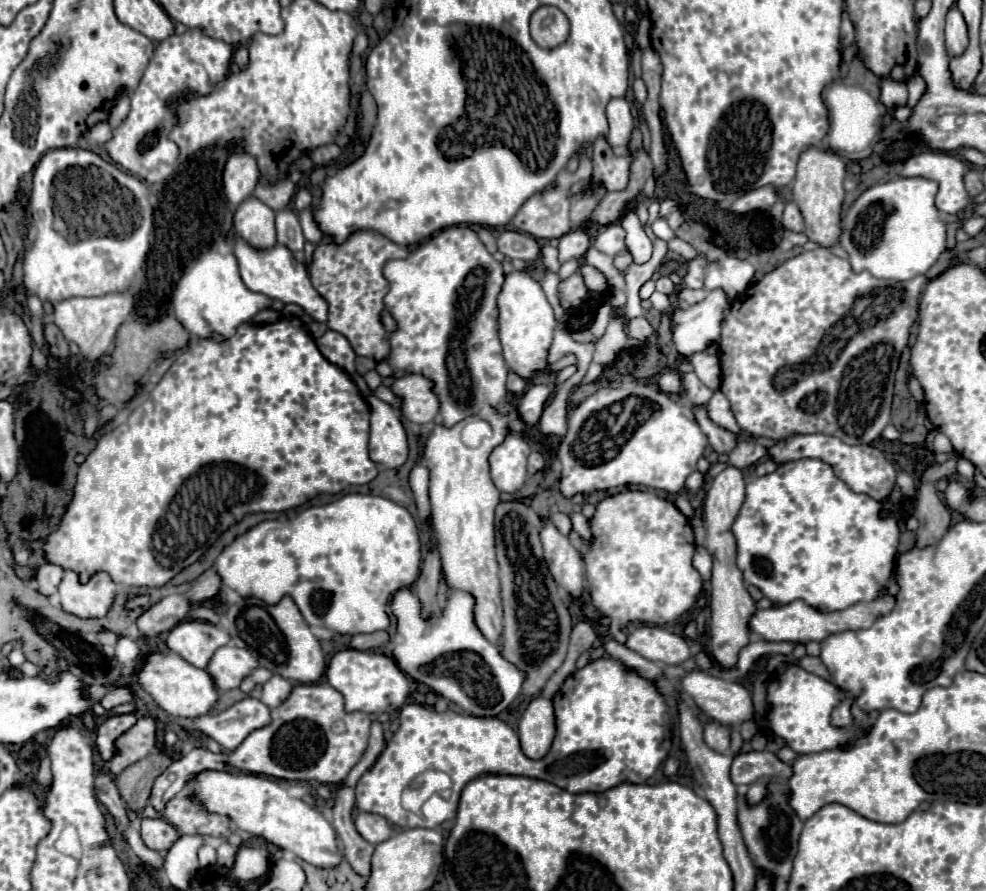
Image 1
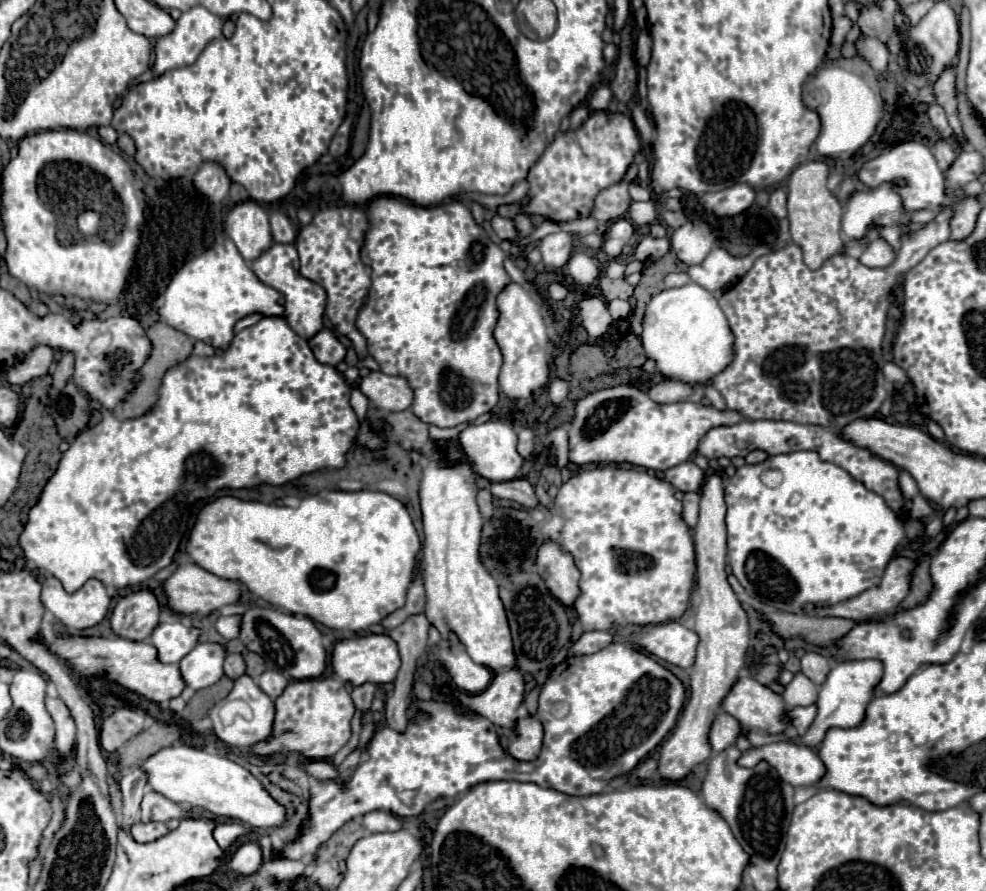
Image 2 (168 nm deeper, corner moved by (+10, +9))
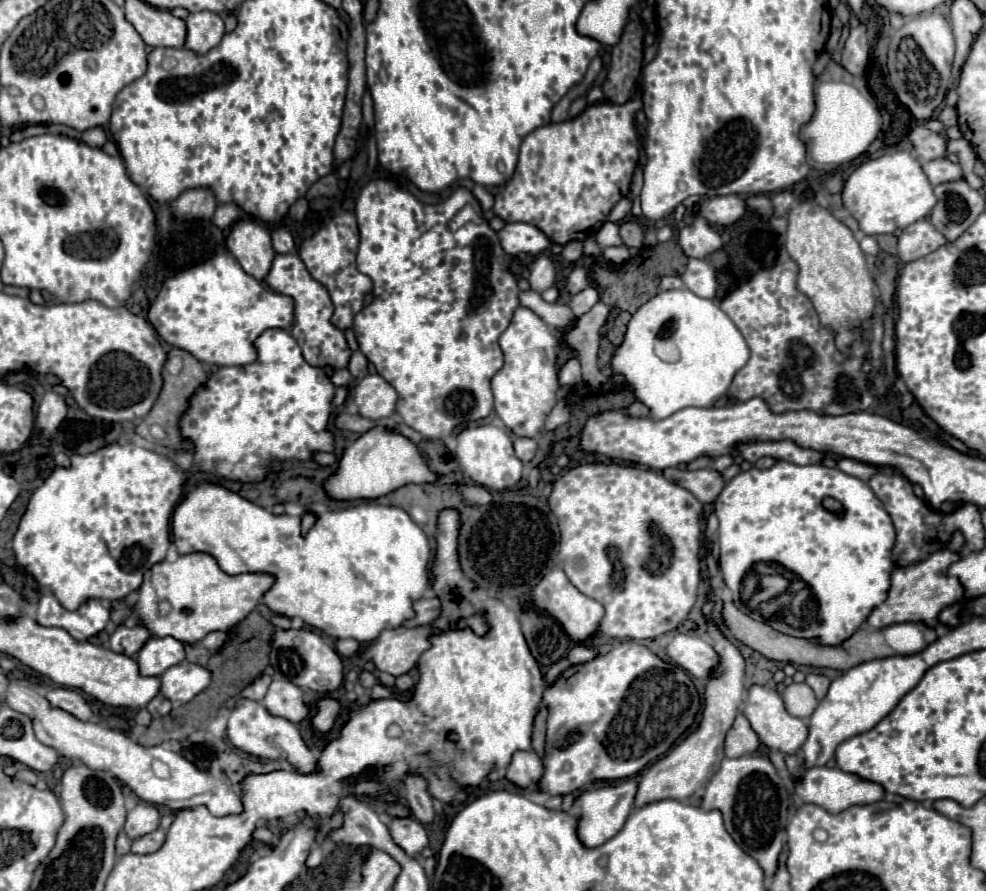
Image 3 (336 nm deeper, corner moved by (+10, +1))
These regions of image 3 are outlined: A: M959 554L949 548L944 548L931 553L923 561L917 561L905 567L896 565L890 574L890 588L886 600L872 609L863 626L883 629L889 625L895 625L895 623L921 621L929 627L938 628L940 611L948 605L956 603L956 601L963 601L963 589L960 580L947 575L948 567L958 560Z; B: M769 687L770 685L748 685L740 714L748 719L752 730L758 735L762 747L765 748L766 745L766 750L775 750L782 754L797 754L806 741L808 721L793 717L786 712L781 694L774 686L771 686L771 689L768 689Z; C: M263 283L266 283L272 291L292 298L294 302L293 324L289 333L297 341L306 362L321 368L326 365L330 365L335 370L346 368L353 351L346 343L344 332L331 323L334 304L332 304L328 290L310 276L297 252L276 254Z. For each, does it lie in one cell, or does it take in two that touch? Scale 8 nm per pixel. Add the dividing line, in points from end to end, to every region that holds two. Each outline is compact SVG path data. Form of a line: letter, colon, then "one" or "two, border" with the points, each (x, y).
A: one
B: one
C: one

